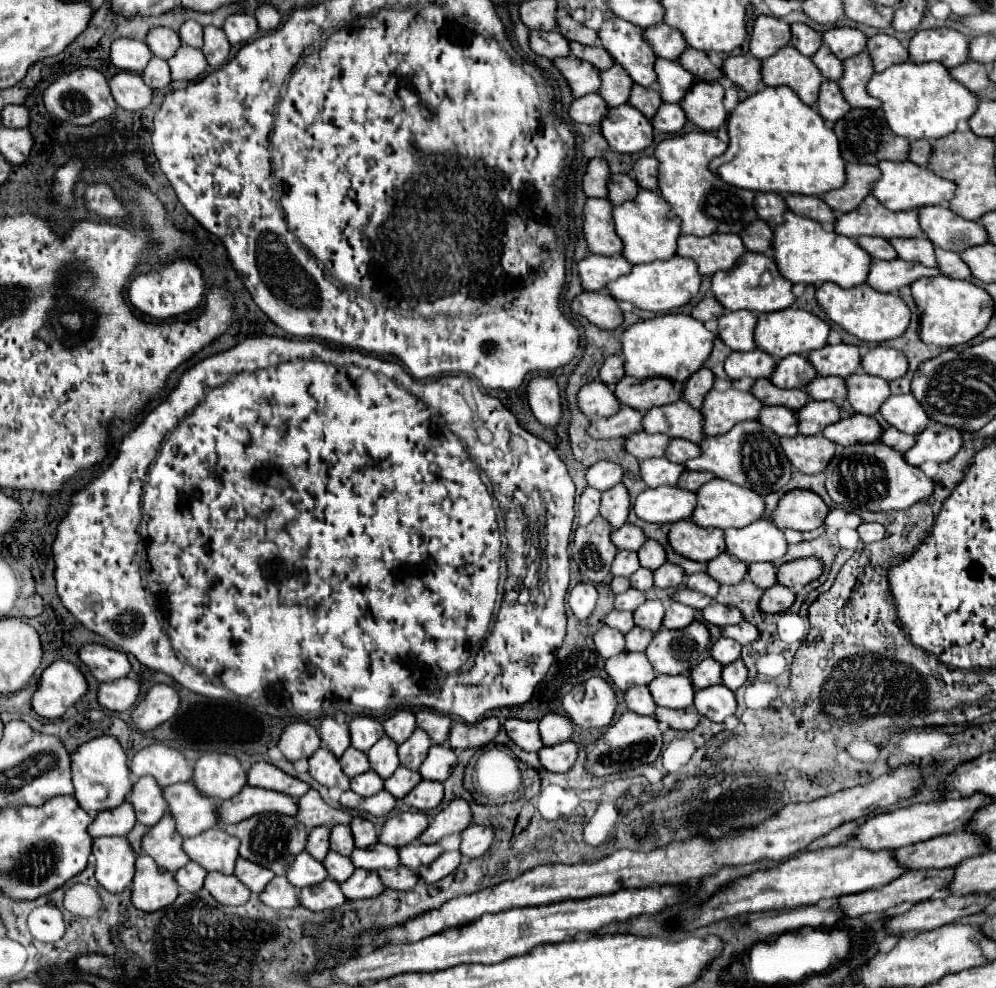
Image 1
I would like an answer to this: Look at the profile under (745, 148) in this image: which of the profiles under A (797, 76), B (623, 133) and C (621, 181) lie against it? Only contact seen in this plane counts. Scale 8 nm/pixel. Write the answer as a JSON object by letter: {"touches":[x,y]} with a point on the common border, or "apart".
{"A":{"touches":[795,93]},"B":"apart","C":"apart"}

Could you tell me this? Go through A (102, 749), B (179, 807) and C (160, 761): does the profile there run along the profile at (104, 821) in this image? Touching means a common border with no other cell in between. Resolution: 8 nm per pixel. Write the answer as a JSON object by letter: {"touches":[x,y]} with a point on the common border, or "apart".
{"A":{"touches":[111,808]},"B":"apart","C":"apart"}

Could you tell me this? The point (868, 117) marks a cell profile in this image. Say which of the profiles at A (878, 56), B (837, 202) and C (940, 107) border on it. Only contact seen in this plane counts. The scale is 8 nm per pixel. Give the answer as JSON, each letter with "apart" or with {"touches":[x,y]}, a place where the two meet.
{"A":"apart","B":{"touches":[862,163]},"C":{"touches":[890,127]}}

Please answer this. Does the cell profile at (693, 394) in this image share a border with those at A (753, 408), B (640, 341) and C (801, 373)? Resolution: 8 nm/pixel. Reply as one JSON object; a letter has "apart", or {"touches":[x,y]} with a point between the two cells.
{"A":{"touches":[704,398]},"B":{"touches":[692,373]},"C":"apart"}

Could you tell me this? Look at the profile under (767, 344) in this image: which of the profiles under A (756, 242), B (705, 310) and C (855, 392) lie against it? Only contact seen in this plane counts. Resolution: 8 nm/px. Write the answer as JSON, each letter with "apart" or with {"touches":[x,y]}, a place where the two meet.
{"A":"apart","B":"apart","C":"apart"}

